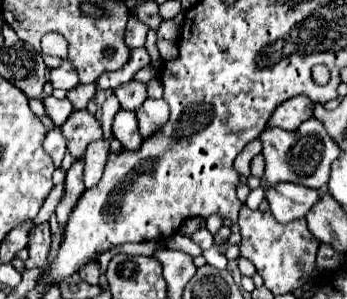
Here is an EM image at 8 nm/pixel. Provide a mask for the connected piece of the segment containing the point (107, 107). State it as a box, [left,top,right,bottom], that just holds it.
[102,96,120,140]

